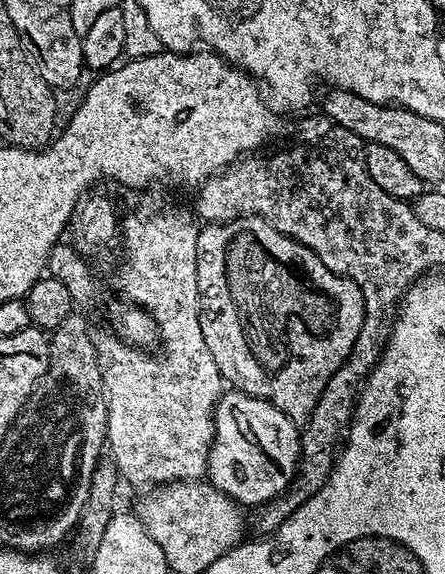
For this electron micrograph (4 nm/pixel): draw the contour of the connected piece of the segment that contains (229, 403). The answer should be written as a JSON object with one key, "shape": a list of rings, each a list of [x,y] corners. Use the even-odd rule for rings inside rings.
{"shape":[[[234,388],[228,389],[215,406],[215,438],[211,442],[206,477],[212,486],[238,502],[240,507],[262,507],[264,502],[271,502],[284,494],[295,478],[301,457],[300,433],[300,427],[273,404],[248,394],[240,394]]]}

